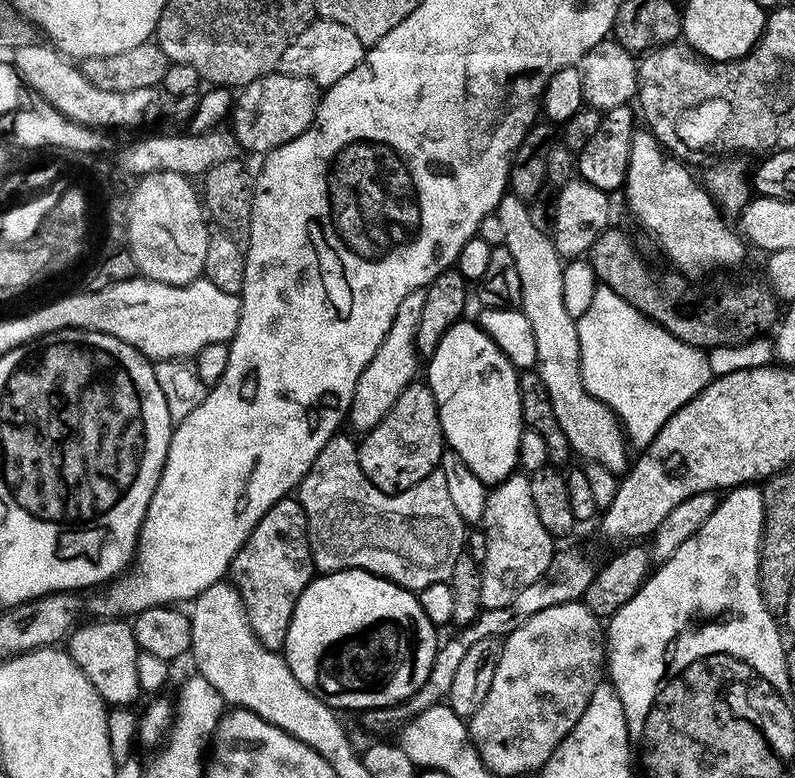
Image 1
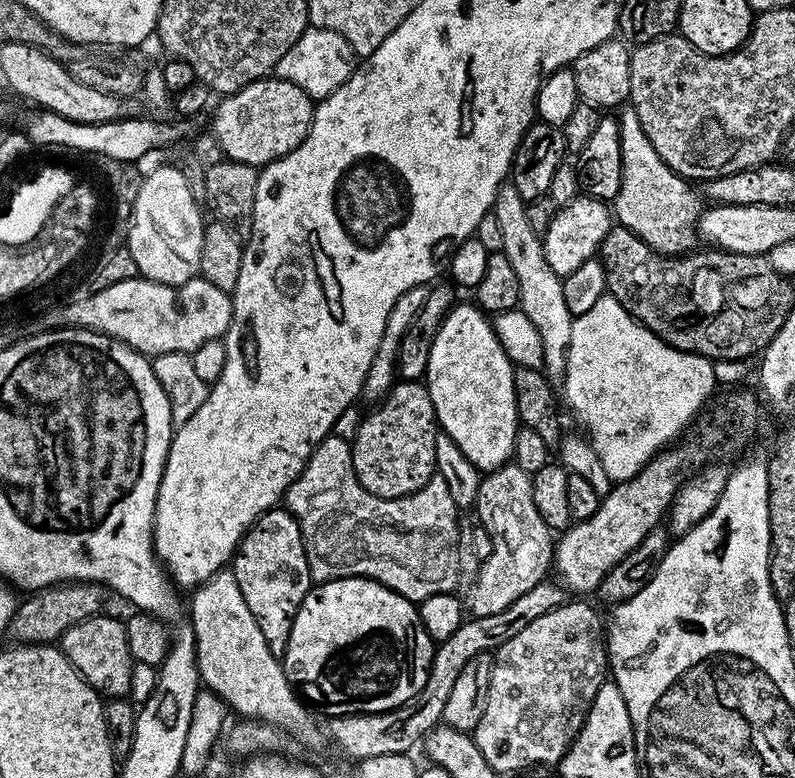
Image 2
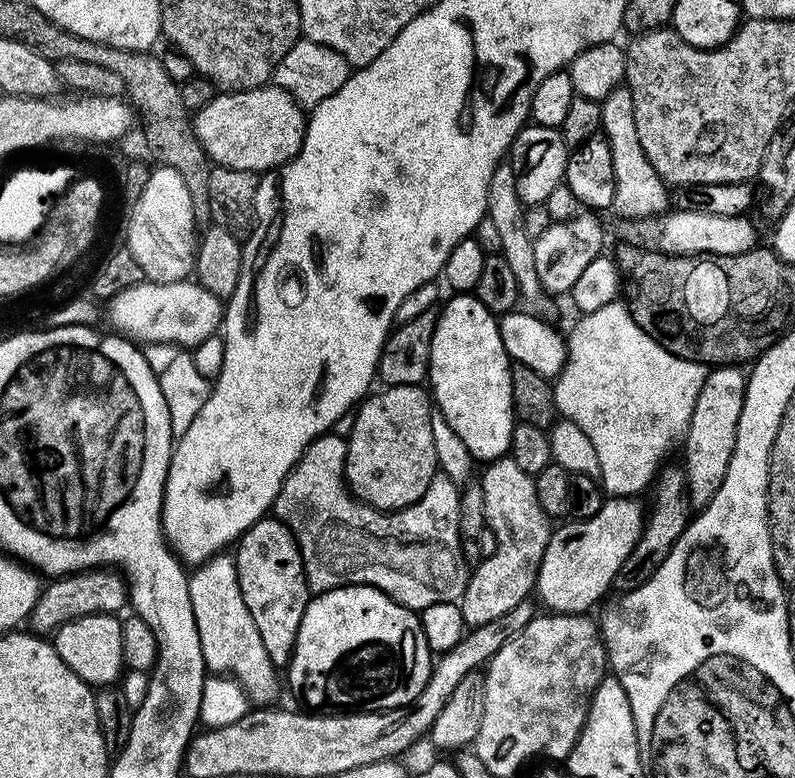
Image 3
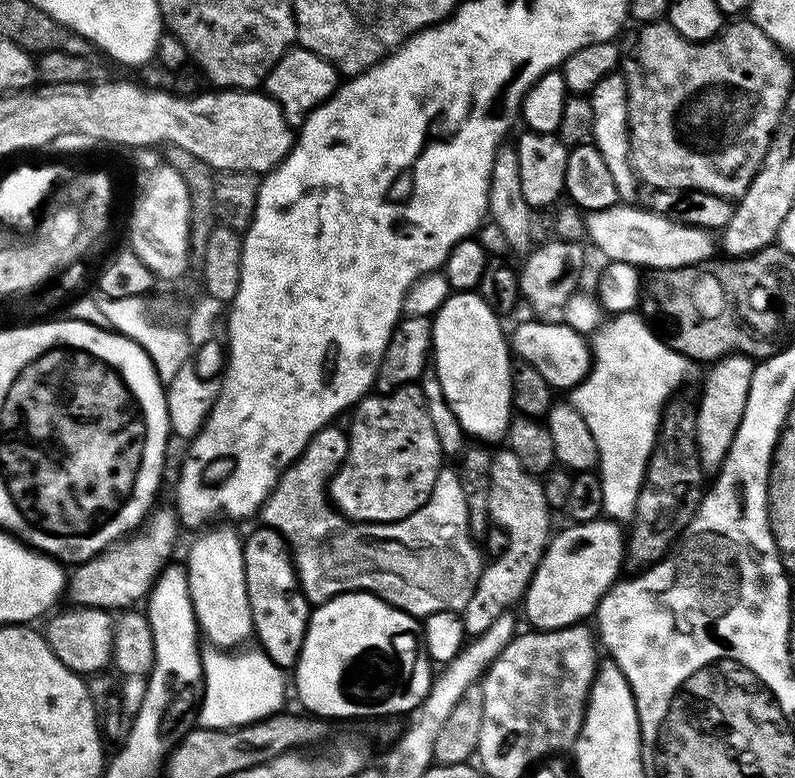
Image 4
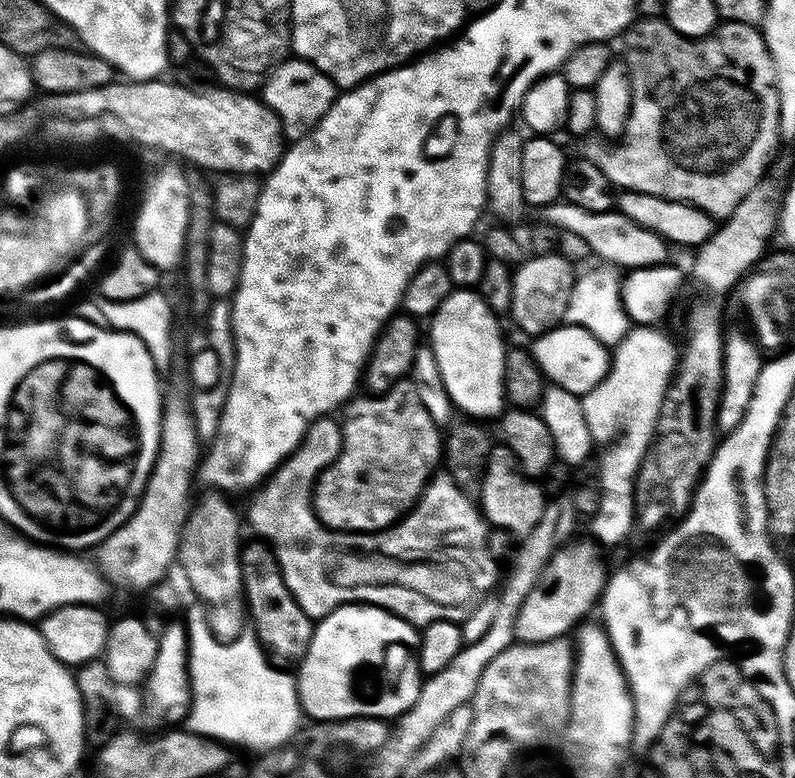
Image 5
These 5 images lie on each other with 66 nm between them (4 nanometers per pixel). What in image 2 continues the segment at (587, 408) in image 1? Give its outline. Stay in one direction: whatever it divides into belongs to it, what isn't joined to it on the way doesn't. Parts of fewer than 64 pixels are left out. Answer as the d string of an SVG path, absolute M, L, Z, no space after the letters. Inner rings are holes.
M511 182L501 184L496 192L496 201L492 203L492 212L498 216L502 226L504 239L503 254L514 266L514 274L518 274L518 290L520 291L519 311L534 322L542 338L542 354L544 355L543 371L549 377L560 378L564 375L564 367L568 361L568 347L570 346L570 330L572 329L573 314L566 306L563 293L563 279L550 270L550 262L546 262L544 241L541 233L530 230L530 222L526 219L528 205L514 190Z

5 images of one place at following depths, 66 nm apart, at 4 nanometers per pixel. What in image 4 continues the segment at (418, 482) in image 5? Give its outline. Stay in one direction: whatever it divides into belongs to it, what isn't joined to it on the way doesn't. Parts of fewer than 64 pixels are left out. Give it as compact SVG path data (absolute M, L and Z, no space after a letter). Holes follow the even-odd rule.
M419 383L405 384L403 388L395 388L393 392L369 394L355 405L351 415L352 414L352 425L347 425L346 428L344 460L340 464L340 469L338 469L331 480L328 481L328 494L331 503L334 505L336 511L341 512L347 520L356 520L359 524L385 524L386 522L398 522L402 518L414 514L414 510L421 508L430 498L430 490L434 490L434 482L438 478L438 474L442 467L442 453L440 451L438 435L434 432L434 422L430 422L428 401L424 399L424 392L420 389Z

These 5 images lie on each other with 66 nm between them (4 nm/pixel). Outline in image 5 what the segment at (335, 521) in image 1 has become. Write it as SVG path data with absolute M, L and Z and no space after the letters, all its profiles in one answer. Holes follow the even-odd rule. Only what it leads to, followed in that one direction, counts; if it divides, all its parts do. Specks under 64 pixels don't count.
M321 418L312 421L308 426L308 433L304 435L304 440L295 452L264 481L263 485L257 487L251 493L252 501L248 504L248 520L246 516L246 524L257 532L261 541L267 542L272 551L276 553L276 560L280 564L282 570L282 578L286 582L286 586L290 590L290 594L294 594L296 601L302 606L302 610L307 616L319 618L326 612L331 612L333 608L337 608L342 602L340 596L340 588L344 588L343 599L348 602L363 602L365 604L375 604L385 608L387 612L398 613L403 620L409 620L410 623L417 626L423 626L430 620L443 620L449 615L448 608L456 608L459 604L471 605L473 602L479 601L485 595L484 592L492 584L492 575L496 572L496 564L492 561L492 548L488 545L488 531L490 525L484 518L483 511L474 503L473 497L468 496L454 482L454 478L448 475L447 471L440 470L433 475L424 493L420 495L420 499L416 501L411 512L407 513L403 518L391 524L389 528L381 528L378 532L337 532L334 528L327 528L316 516L316 510L312 507L312 489L316 487L316 479L320 476L325 468L330 467L338 458L340 447L342 446L342 438L344 433L341 425L332 421L332 418ZM396 584L400 588L404 588L400 592L400 604L396 601Z

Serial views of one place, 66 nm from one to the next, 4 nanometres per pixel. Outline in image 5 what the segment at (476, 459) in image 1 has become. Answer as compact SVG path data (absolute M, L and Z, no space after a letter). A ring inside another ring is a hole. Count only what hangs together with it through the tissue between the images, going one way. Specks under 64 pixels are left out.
M453 290L440 303L432 320L432 341L430 347L438 362L438 370L442 370L442 382L446 382L446 390L453 405L460 408L465 417L484 418L480 416L499 417L505 411L504 399L504 353L506 343L500 337L500 324L497 313L486 306L486 302L476 290Z

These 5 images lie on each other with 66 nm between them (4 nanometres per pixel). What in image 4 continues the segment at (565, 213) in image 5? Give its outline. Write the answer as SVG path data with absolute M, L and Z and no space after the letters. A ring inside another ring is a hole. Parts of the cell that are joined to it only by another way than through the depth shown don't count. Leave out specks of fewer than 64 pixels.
M621 202L606 210L585 215L587 237L613 263L630 263L647 270L664 271L697 267L713 259L716 244L713 233L705 228L684 224L671 217Z

